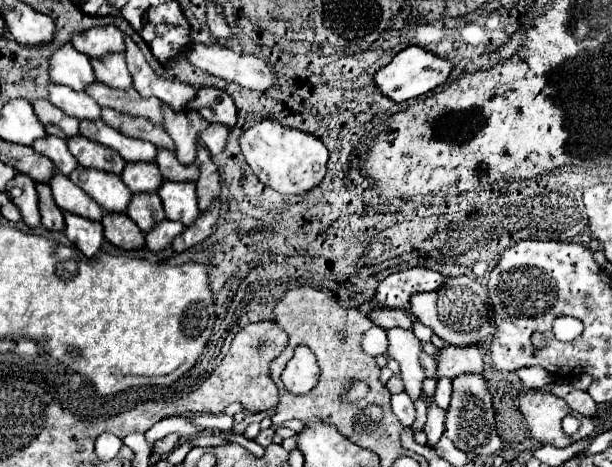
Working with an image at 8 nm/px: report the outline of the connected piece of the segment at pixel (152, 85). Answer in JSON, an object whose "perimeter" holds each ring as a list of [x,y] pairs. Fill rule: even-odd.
{"perimeter":[[[125,36],[125,60],[131,70],[133,86],[141,96],[155,96],[161,102],[167,102],[173,110],[183,110],[189,100],[195,98],[197,88],[187,82],[179,82],[175,78],[163,78],[155,74],[155,70],[147,64],[141,48]]]}

